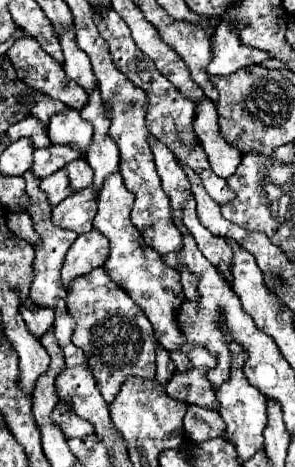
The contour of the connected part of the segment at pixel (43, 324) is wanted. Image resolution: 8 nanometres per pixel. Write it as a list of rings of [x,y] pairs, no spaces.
[[[26,306],[20,308],[20,314],[30,330],[32,336],[36,336],[38,340],[52,328],[54,324],[54,312],[46,310],[46,308],[38,308],[38,312],[30,312]]]

